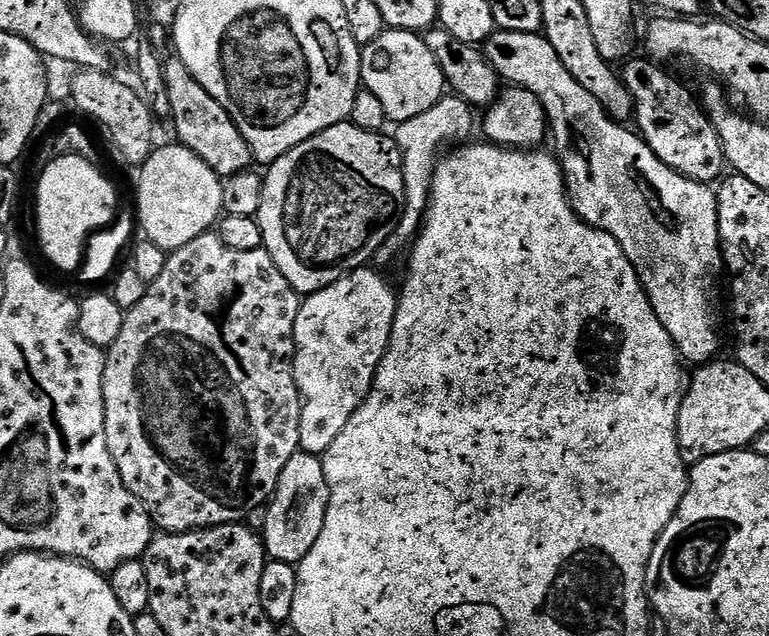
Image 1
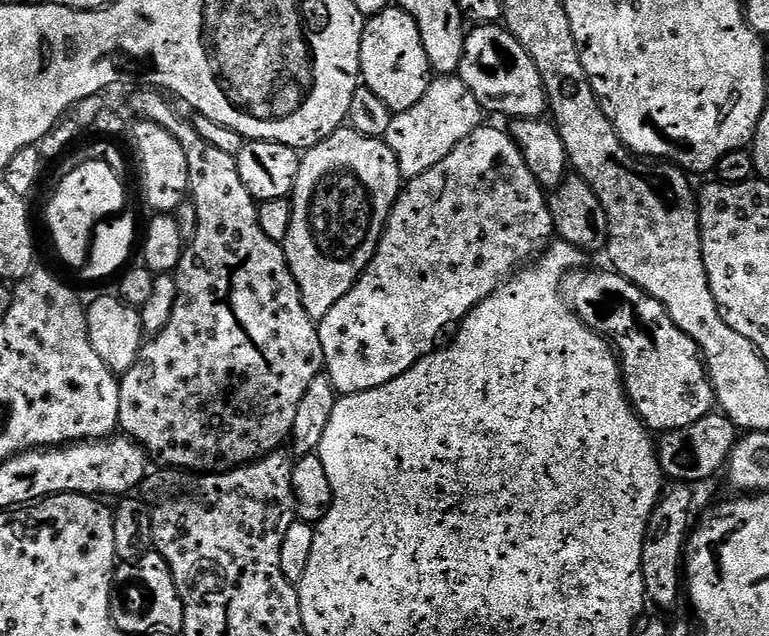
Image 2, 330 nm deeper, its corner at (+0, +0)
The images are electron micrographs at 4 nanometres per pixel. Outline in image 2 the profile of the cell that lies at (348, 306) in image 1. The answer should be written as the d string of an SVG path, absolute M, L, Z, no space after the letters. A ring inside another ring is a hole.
M487 126L476 128L466 138L462 138L462 142L458 142L458 146L454 146L454 150L450 150L450 154L446 154L446 158L442 158L442 162L438 162L438 166L430 166L430 170L426 170L426 174L418 174L418 178L407 181L403 185L395 206L392 207L392 213L388 215L388 224L384 227L384 233L380 239L380 245L376 247L374 258L366 266L364 273L357 278L355 286L342 299L334 302L330 314L326 314L318 321L322 354L324 355L324 372L332 380L337 393L353 396L355 392L374 390L378 386L406 374L406 370L410 370L410 366L414 366L421 358L436 351L438 347L436 339L448 327L451 329L453 326L459 325L460 321L466 318L466 314L470 314L470 310L474 306L478 306L478 302L490 298L490 294L494 294L494 290L498 290L509 276L513 275L521 266L527 265L533 257L548 247L554 236L552 211L548 209L548 202L549 197L546 195L545 189L541 188L535 180L520 148L504 128L487 128Z

